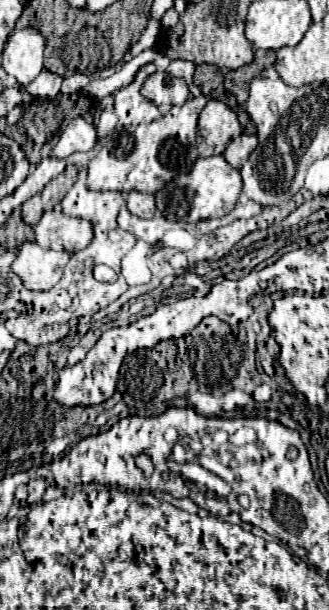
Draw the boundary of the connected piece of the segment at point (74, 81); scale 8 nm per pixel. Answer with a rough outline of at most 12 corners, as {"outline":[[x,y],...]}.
{"outline":[[81,73],[63,79],[61,93],[81,91],[90,77]]}

